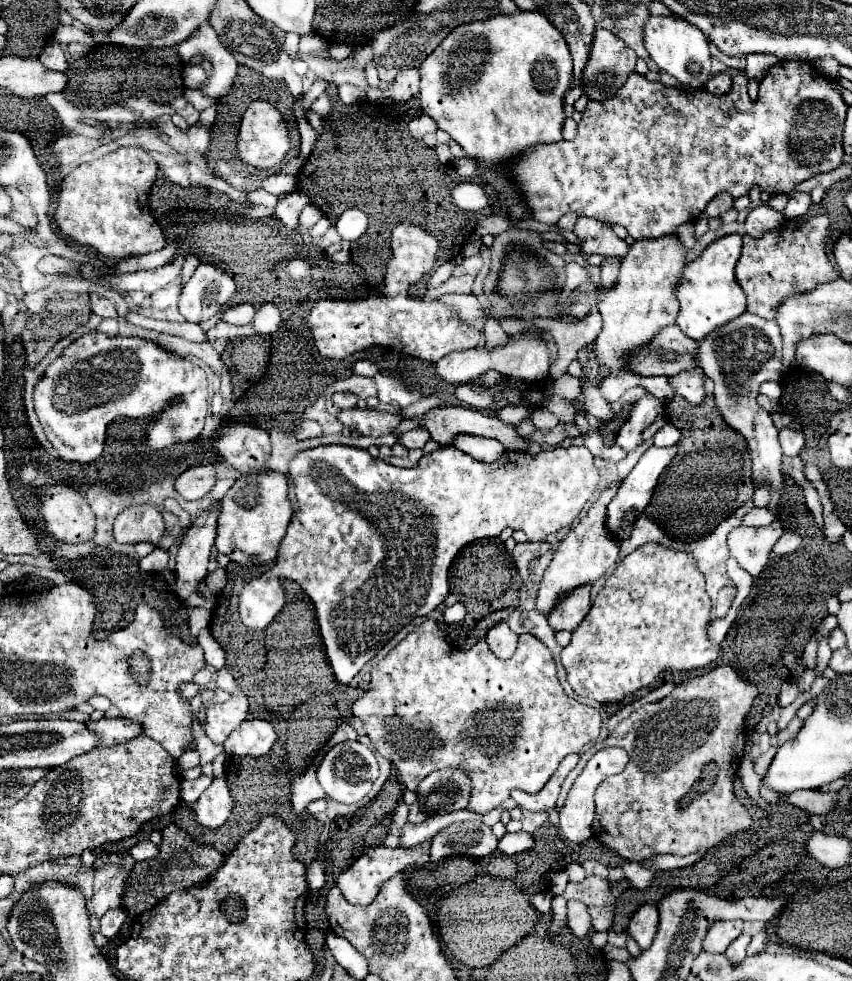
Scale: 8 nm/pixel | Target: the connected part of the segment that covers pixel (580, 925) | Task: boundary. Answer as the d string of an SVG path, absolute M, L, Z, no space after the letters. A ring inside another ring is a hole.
M568 902L568 928L576 936L586 936L592 928L592 920L588 914L588 906L582 902Z

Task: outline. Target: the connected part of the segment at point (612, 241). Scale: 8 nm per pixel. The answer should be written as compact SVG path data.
M578 218L574 226L574 234L580 240L580 252L584 254L624 258L628 252L628 244L620 240L606 222L594 218Z

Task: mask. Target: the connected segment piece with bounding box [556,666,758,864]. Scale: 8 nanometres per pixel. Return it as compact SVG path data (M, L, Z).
M718 666L702 676L688 678L680 682L666 698L654 704L646 704L632 714L632 720L616 726L612 736L604 742L594 744L586 754L580 756L578 766L566 776L560 796L558 808L562 808L568 790L572 788L578 774L584 770L590 756L606 746L620 746L628 752L628 766L606 780L602 780L596 788L596 818L594 818L594 836L608 848L616 850L624 860L642 864L656 854L676 854L686 856L690 852L698 852L698 848L718 846L724 838L734 832L744 832L752 828L752 816L748 810L736 800L732 792L734 774L738 762L744 754L744 722L758 696L758 686L740 676L732 666Z

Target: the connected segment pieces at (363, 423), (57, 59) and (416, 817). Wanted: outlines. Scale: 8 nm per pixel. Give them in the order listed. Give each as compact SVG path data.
M360 408L340 410L338 420L346 428L358 430L364 436L390 434L402 422L402 418L398 414L386 414L386 412L378 412L378 410L370 410L370 408L364 408L364 410L360 410Z
M48 44L42 54L40 54L40 62L50 68L50 70L60 70L64 72L68 68L68 62L66 62L66 56L64 56L64 50L60 48L60 44Z
M444 768L428 774L418 786L418 800L410 806L408 820L424 822L430 816L466 808L472 794L472 780L466 770Z

